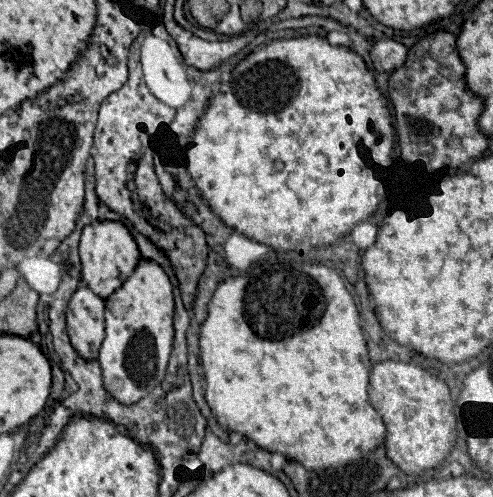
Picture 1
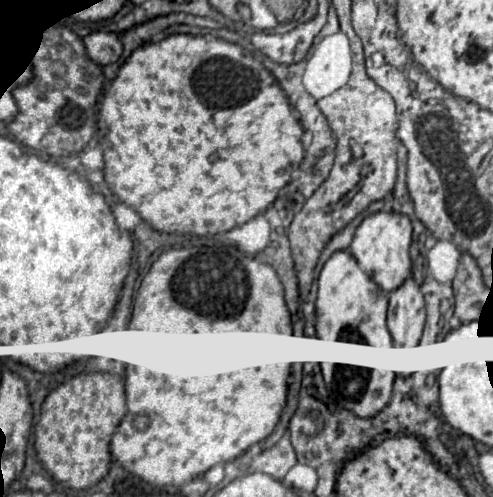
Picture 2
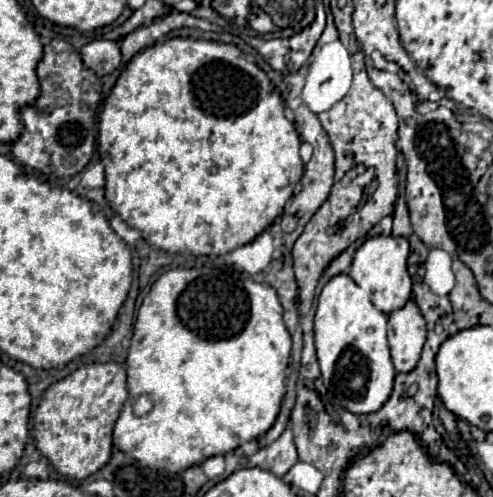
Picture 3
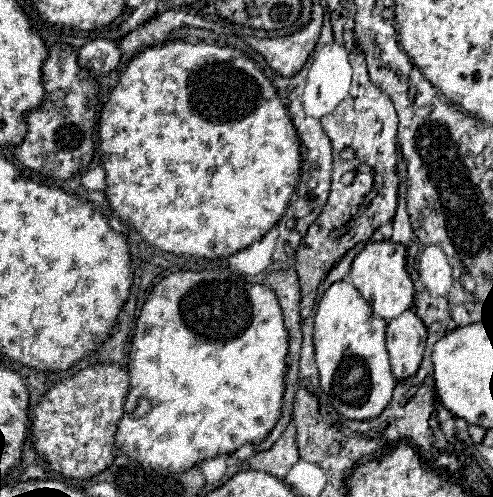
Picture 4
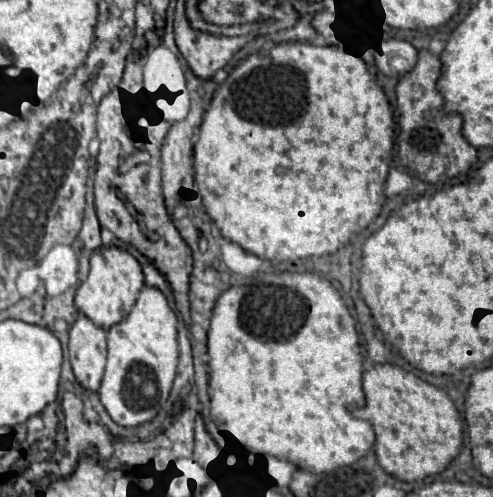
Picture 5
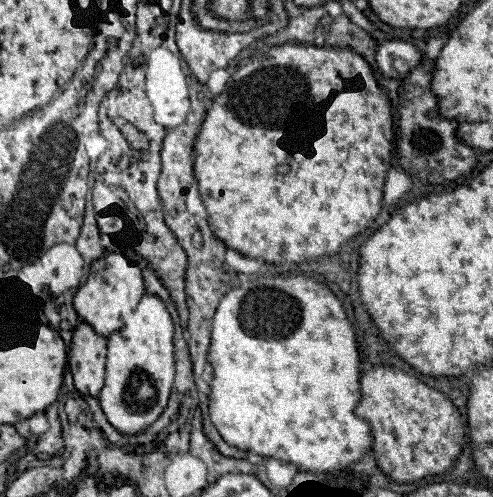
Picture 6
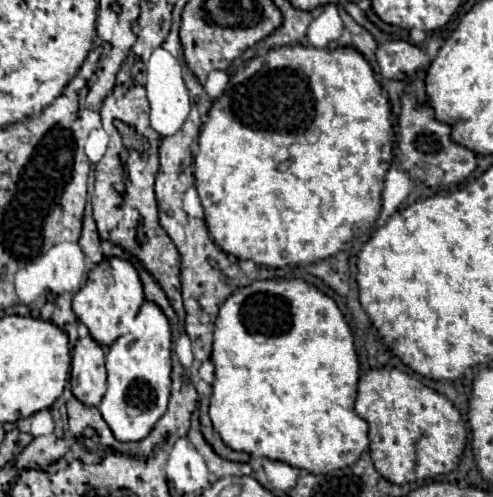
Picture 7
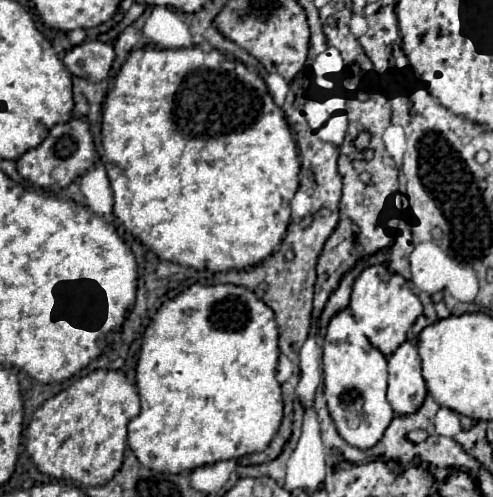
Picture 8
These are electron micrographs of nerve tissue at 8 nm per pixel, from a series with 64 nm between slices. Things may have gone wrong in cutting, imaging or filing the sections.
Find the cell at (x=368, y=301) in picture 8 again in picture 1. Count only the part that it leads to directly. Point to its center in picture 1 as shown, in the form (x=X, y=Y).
(x=109, y=254)

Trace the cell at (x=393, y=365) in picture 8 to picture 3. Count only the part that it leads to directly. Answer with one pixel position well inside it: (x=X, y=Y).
(x=406, y=329)

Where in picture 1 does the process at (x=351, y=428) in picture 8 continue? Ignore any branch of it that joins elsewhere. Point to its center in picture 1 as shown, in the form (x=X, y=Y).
(x=139, y=318)

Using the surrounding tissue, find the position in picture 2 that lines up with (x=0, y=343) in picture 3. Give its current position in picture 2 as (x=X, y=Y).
(x=0, y=340)

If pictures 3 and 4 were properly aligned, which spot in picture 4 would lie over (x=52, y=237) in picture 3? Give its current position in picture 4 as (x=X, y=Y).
(x=52, y=237)

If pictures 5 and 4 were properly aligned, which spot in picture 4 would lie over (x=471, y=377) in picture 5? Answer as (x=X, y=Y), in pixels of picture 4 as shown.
(x=21, y=377)

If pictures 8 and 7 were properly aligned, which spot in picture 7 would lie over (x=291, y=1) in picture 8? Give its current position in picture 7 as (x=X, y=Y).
(x=201, y=1)

